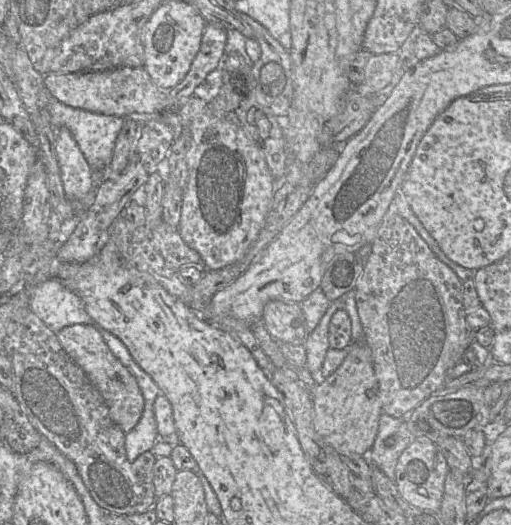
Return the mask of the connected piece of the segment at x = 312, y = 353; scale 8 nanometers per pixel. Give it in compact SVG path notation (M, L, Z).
M345 294L338 298L337 300L331 302L326 313L323 315L321 320L315 329L308 333L304 346L306 350L306 367L310 371L315 380L315 383L318 384L325 380L326 378L321 378L320 370L326 353L329 349L328 342L328 328L329 322L333 314L340 309L345 308Z

